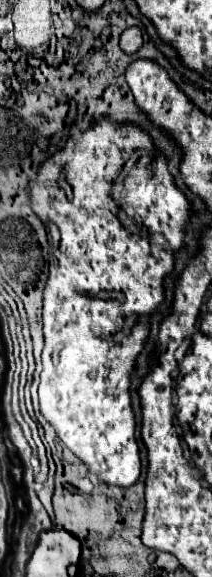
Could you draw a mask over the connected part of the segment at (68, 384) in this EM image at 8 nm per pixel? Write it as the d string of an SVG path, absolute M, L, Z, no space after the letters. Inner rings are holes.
M103 119L103 123L95 123L89 131L85 131L83 135L77 135L73 139L67 141L65 149L61 149L59 153L55 153L53 157L49 157L41 167L39 167L39 173L37 173L37 179L31 181L31 187L29 187L29 195L31 195L31 207L33 211L39 215L39 219L49 225L53 223L59 233L61 233L61 241L59 245L53 249L53 257L55 257L55 265L51 265L51 273L49 273L49 281L47 281L47 287L45 287L45 297L43 297L43 333L45 333L45 349L43 349L43 371L41 371L41 383L39 383L39 401L41 401L41 413L45 415L45 419L55 427L59 439L89 467L89 477L91 481L105 481L105 483L111 483L111 485L119 485L119 487L131 487L139 475L141 475L141 461L139 461L139 447L135 443L135 419L133 419L133 409L131 409L131 397L129 397L129 375L131 375L131 369L133 369L133 363L135 363L135 357L139 355L141 349L127 349L127 351L121 351L121 343L115 343L113 341L113 333L121 329L123 325L123 319L127 315L145 315L149 311L157 309L164 301L164 288L163 279L168 272L172 272L174 269L174 255L173 251L179 249L183 245L183 231L185 231L185 221L189 219L189 213L191 213L191 205L187 203L187 197L175 187L175 181L167 169L167 159L159 155L159 165L155 167L155 173L151 173L151 155L159 155L157 149L153 147L153 141L151 137L141 131L139 127L135 125L113 125L113 123L107 123ZM135 153L143 153L143 157L137 161L135 169L127 175L124 180L124 189L120 193L118 199L111 199L111 185L115 183L115 179L119 177L123 165L131 159L131 155ZM65 177L67 183L71 185L73 189L73 197L67 199L65 191L59 187L59 179ZM124 211L135 223L141 223L143 229L151 231L151 233L161 233L165 239L169 239L169 249L162 249L156 245L150 245L150 240L146 236L137 236L130 233L126 228L119 223L117 219L117 213ZM99 293L119 293L121 299L97 299L95 295Z

